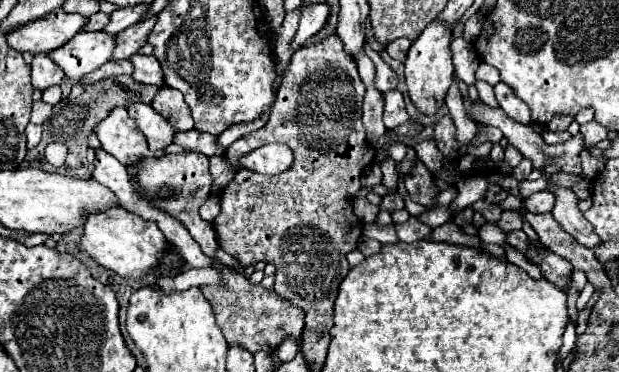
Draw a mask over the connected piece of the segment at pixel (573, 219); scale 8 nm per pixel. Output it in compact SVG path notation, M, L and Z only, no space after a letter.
M549 184L547 186L549 192L555 194L555 206L551 210L553 218L563 226L565 232L569 232L579 244L583 244L585 248L595 248L601 246L599 236L593 232L593 226L583 218L581 210L577 208L577 196L573 190L557 186L557 184Z

